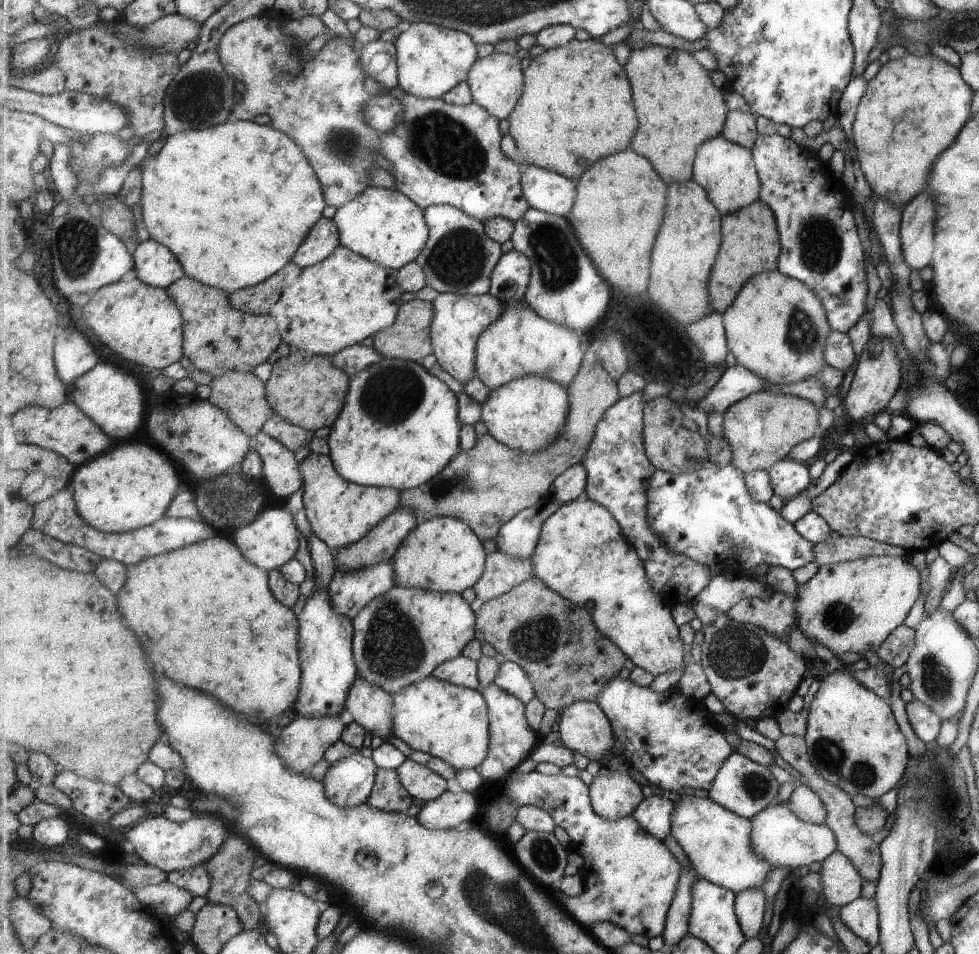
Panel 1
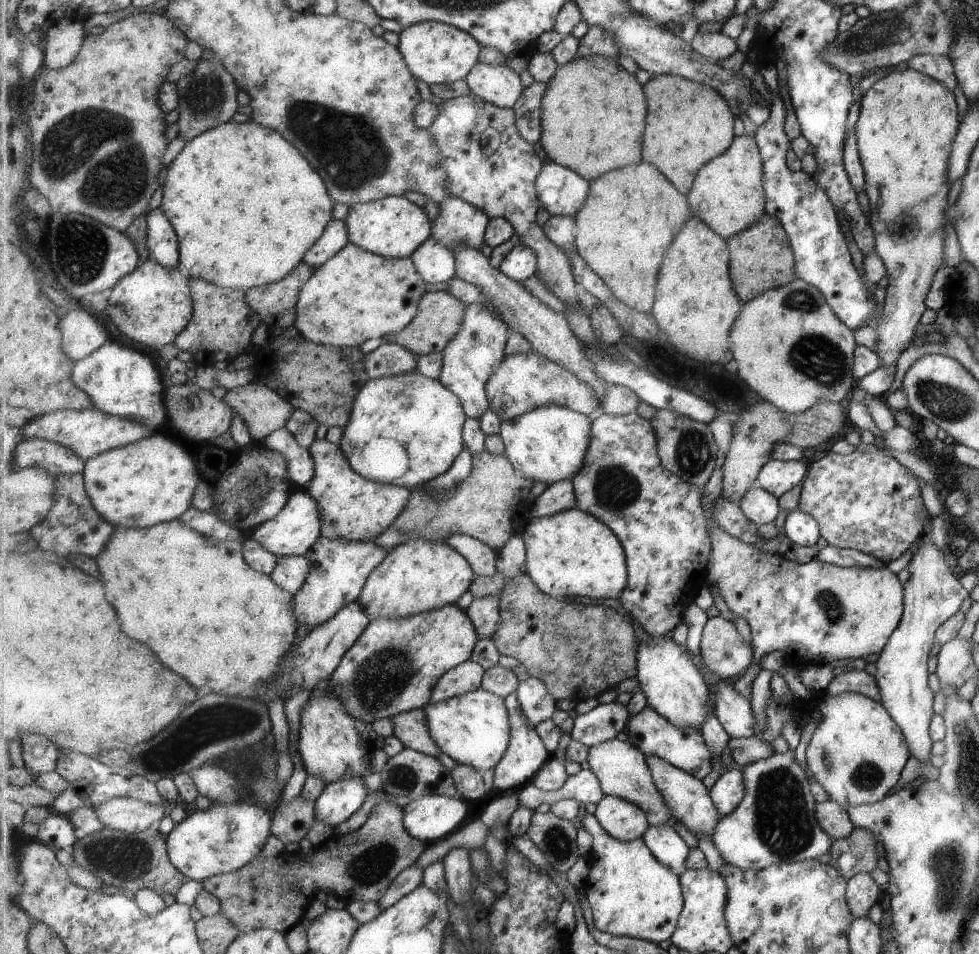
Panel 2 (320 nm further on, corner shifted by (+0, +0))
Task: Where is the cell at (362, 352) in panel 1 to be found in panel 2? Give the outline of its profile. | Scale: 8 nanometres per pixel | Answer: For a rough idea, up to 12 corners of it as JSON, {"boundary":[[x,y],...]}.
{"boundary":[[382,342],[365,355],[370,379],[418,371],[410,349]]}

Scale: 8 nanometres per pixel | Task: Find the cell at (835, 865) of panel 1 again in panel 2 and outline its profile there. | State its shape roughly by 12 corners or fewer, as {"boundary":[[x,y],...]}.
{"boundary":[[867,873],[847,879],[846,899],[854,919],[877,902],[879,887]]}

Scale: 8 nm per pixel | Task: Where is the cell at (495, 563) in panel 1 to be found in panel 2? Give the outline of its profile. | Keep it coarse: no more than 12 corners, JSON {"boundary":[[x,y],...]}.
{"boundary":[[500,597],[474,599],[466,610],[480,639],[500,625]]}

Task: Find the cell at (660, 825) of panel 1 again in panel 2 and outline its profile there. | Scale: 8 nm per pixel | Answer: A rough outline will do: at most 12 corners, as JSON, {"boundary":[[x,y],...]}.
{"boundary":[[650,825],[643,838],[681,876],[691,848],[677,830]]}

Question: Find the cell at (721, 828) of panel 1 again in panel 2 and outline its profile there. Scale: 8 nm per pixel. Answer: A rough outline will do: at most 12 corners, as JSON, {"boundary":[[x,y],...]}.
{"boundary":[[646,755],[675,818],[698,840],[722,816],[699,777]]}

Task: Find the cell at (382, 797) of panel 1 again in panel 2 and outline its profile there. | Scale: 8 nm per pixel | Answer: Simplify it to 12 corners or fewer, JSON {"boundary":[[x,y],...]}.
{"boundary":[[404,807],[258,857],[204,888],[241,934],[301,923],[317,890],[379,902],[425,850]]}

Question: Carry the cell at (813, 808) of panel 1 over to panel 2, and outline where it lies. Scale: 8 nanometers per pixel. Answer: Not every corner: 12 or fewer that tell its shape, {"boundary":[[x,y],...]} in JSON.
{"boundary":[[835,801],[815,803],[818,824],[831,840],[850,835],[846,809]]}

